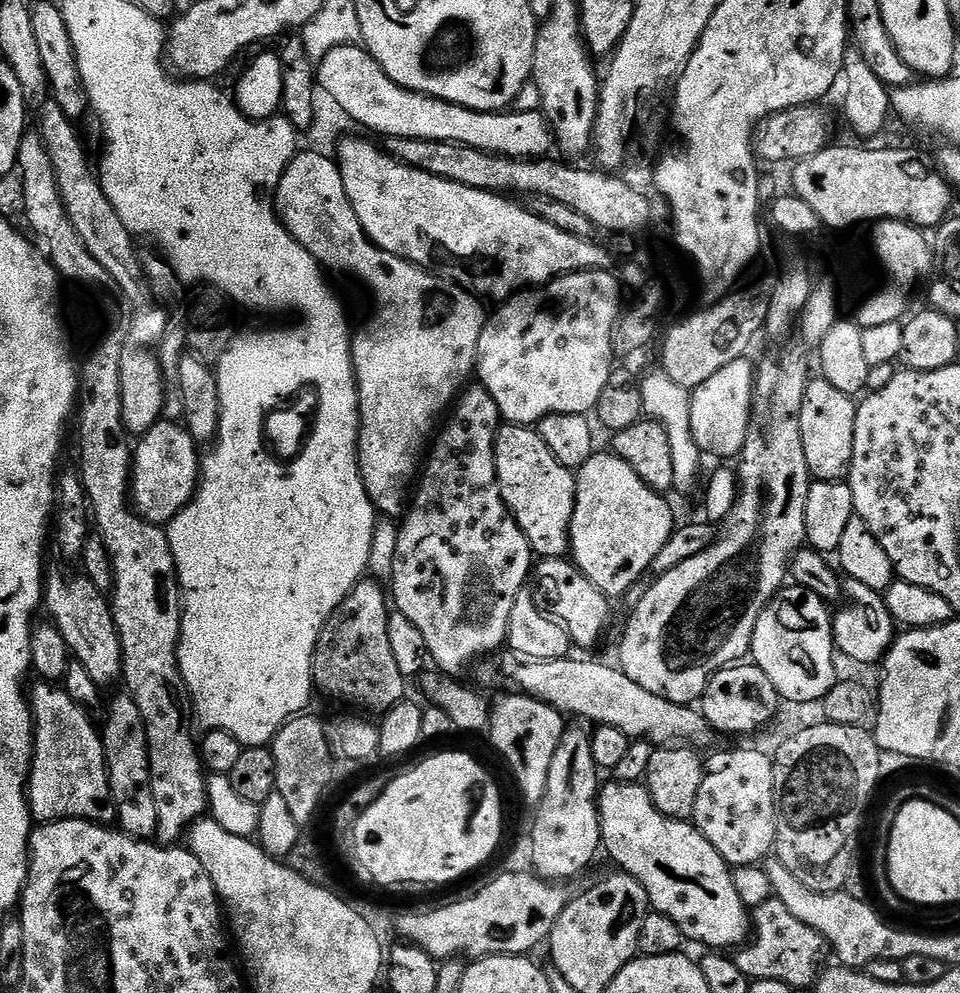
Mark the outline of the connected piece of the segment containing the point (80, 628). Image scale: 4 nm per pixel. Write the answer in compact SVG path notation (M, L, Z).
M56 576L42 588L42 604L53 616L60 637L66 642L71 659L80 664L89 678L99 686L121 679L124 659L120 639L114 626L110 604L88 578L71 580L68 576Z

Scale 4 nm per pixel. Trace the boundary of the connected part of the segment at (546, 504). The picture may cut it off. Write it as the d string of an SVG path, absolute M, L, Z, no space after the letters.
M505 423L497 427L492 453L496 463L495 485L500 498L533 553L540 558L563 557L570 536L575 475L556 461L542 442L539 431L530 426Z

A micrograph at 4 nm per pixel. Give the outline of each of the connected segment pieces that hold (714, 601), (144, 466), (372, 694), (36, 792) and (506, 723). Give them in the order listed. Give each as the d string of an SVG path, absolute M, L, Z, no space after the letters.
M792 356L764 360L755 369L751 416L745 444L738 455L738 504L740 508L744 507L744 512L731 513L732 529L728 536L713 539L703 552L694 554L694 558L686 558L686 562L666 575L655 577L624 628L618 664L635 684L642 686L642 690L650 690L650 694L658 694L672 704L692 706L703 696L708 679L714 673L749 655L752 635L762 610L785 587L788 561L806 544L804 499L810 473L802 454L796 421L805 383L804 364Z
M158 422L135 441L130 456L130 504L141 520L166 526L192 500L198 487L197 441L179 423Z
M375 579L361 580L328 616L314 646L312 682L317 693L325 692L332 700L383 714L405 699L406 678L398 670L394 654L390 654L390 604L379 586Z
M36 682L30 688L30 707L34 727L32 730L32 762L26 773L26 799L33 821L48 822L53 818L79 818L99 821L104 803L110 800L108 775L104 773L104 747L97 725L92 725L89 714L75 705L63 687L52 682Z
M523 694L504 696L497 704L493 703L488 717L486 737L492 748L504 759L506 767L512 771L520 796L529 806L540 803L544 797L546 778L557 742L566 730L565 717L548 704L533 700Z

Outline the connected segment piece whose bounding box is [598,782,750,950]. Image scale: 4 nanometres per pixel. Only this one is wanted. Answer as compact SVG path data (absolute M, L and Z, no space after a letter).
M611 783L605 788L603 785L598 792L598 823L603 851L608 851L609 858L616 863L615 867L637 880L646 890L651 911L666 914L666 918L670 918L670 922L674 922L689 941L705 944L708 950L735 949L743 945L750 936L748 912L734 890L730 865L721 858L718 850L706 842L695 824L675 820L659 812L643 783Z

